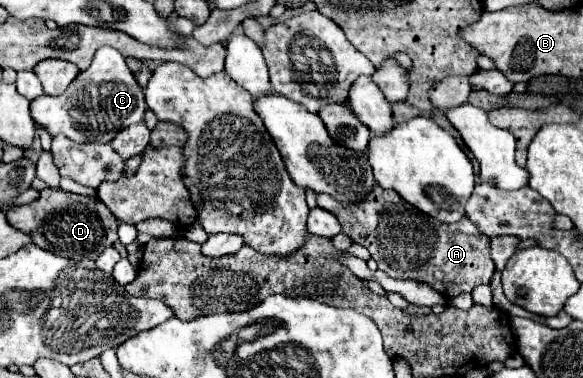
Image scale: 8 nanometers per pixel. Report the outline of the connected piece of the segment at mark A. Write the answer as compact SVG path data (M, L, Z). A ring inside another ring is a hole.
M380 185L368 193L366 201L354 207L344 207L324 193L318 195L318 205L336 215L342 233L354 243L364 245L372 259L378 261L378 269L392 279L422 281L450 299L460 293L472 293L472 289L482 283L490 283L496 271L490 257L490 239L482 235L468 217L452 225L440 223L408 205L398 193L382 189Z

